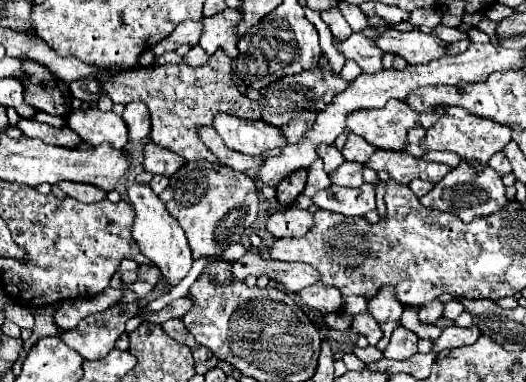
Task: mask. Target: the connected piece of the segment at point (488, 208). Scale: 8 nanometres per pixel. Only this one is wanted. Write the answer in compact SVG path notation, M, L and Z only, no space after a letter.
M460 164L450 174L446 174L428 194L420 196L418 200L426 208L452 212L464 222L470 222L476 216L488 216L492 212L498 212L508 202L508 198L504 196L502 178L488 164L484 164L484 168L480 168L480 172L472 172L472 164Z

